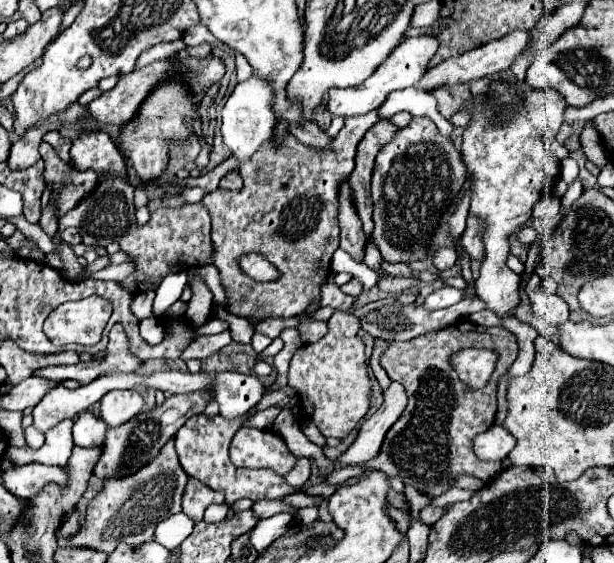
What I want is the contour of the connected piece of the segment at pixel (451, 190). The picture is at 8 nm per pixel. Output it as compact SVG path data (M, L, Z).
M413 117L395 139L385 145L375 161L373 197L373 243L387 263L413 263L429 259L429 241L441 217L463 191L467 177L461 153L445 139L427 117Z

